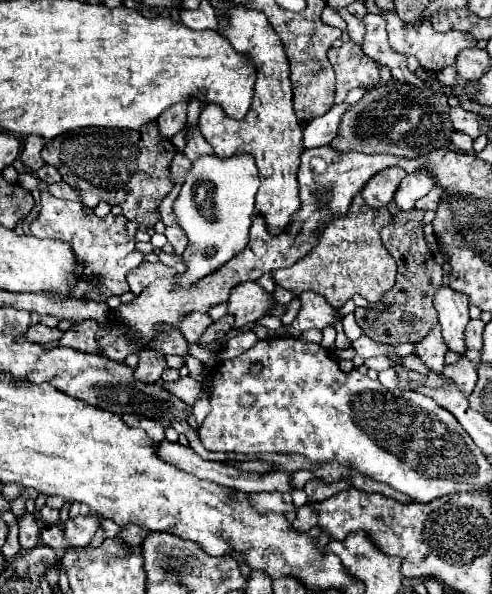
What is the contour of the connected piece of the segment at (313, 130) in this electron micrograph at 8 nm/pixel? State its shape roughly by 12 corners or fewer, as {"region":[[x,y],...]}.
{"region":[[334,105],[304,125],[302,145],[322,147],[338,133],[348,105]]}

